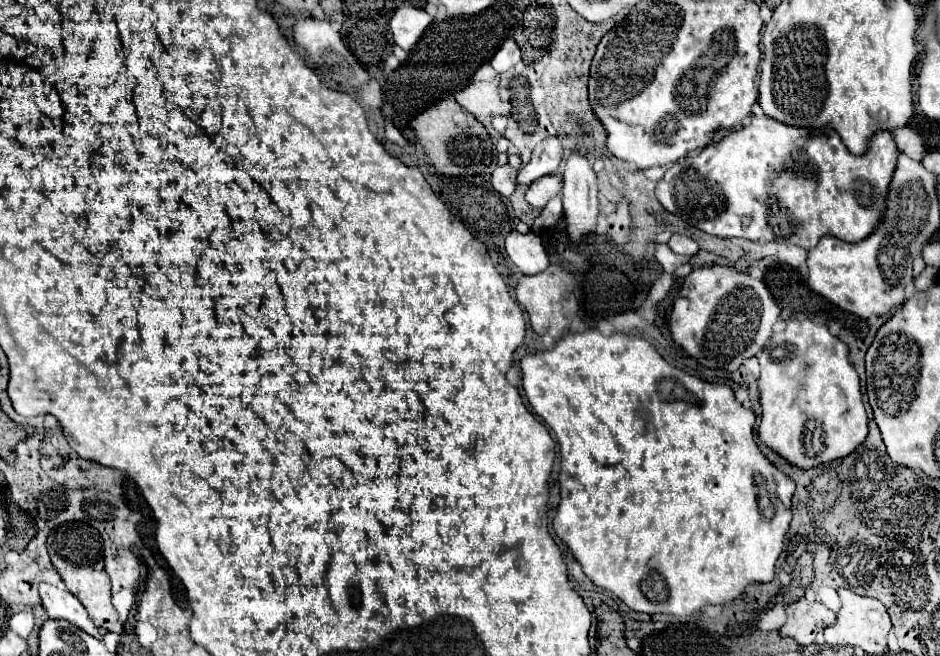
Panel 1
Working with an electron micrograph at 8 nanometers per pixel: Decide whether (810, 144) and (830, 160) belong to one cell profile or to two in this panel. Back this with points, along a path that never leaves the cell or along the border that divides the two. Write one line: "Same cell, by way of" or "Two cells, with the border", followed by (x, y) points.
Same cell, by way of (827, 155)

